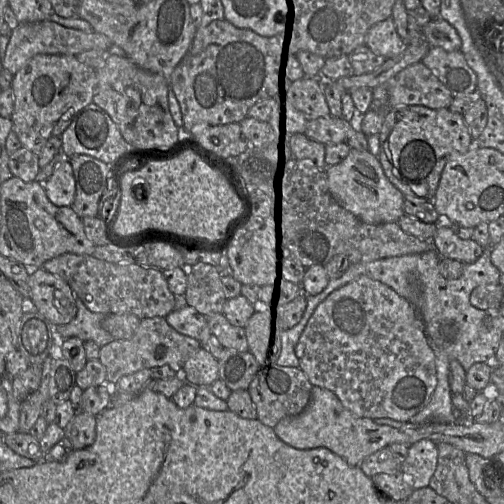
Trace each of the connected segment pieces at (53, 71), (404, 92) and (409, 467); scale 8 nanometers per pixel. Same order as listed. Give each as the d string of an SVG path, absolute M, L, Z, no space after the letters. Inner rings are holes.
M36 54L19 69L13 77L14 112L11 116L13 129L21 145L39 157L50 136L63 134L76 114L93 101L98 82L98 71L83 62L76 55Z
M422 61L413 63L388 82L388 107L423 105L431 109L449 108L453 95Z
M420 440L408 448L401 472L410 481L414 490L428 487L437 467L437 444L430 440Z

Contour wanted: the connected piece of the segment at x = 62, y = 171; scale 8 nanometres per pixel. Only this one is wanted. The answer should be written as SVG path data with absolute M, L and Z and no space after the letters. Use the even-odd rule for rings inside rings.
M65 158L57 163L53 173L42 184L52 203L57 206L73 205L76 192L76 180L69 159Z

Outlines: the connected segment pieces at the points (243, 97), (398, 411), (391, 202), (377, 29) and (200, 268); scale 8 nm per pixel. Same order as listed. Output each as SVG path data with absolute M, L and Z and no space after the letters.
M224 19L214 20L208 26L198 28L189 50L174 68L169 79L184 121L182 133L190 133L192 126L198 123L211 126L240 123L253 105L270 103L275 94L278 94L277 83L282 76L274 58L272 40L252 31L236 28Z
M361 275L334 290L317 306L301 335L297 345L297 355L300 357L299 367L307 375L311 384L332 391L342 405L359 418L370 418L372 420L390 418L399 422L407 422L429 403L437 383L435 355L424 331L424 322L417 310L391 287L365 275Z
M352 148L347 157L326 169L329 191L346 210L369 224L398 222L405 215L403 193L389 180L377 155Z
M392 17L376 23L369 29L366 45L387 58L397 56L406 47Z
M202 262L188 267L186 303L203 315L221 313L226 300L220 281L222 275L221 269Z

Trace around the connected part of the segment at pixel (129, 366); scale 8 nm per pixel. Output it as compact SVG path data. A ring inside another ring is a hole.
M148 317L141 319L132 338L114 339L100 347L99 360L106 369L107 385L114 386L123 376L144 368L168 365L177 373L181 373L184 362L200 347L200 342L172 328L166 317Z

